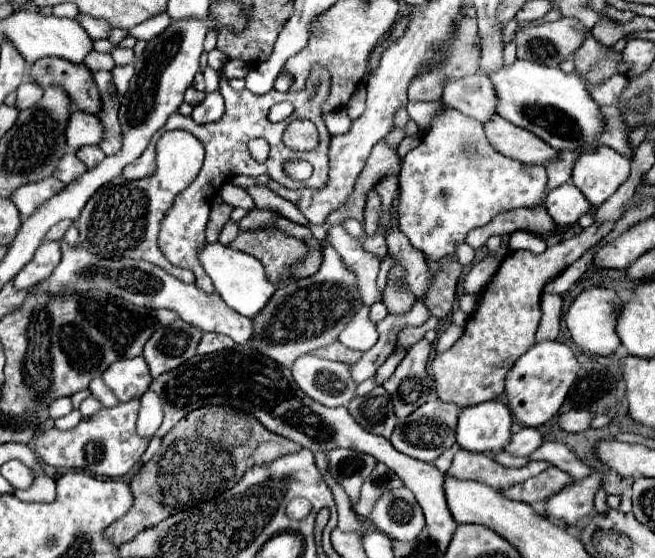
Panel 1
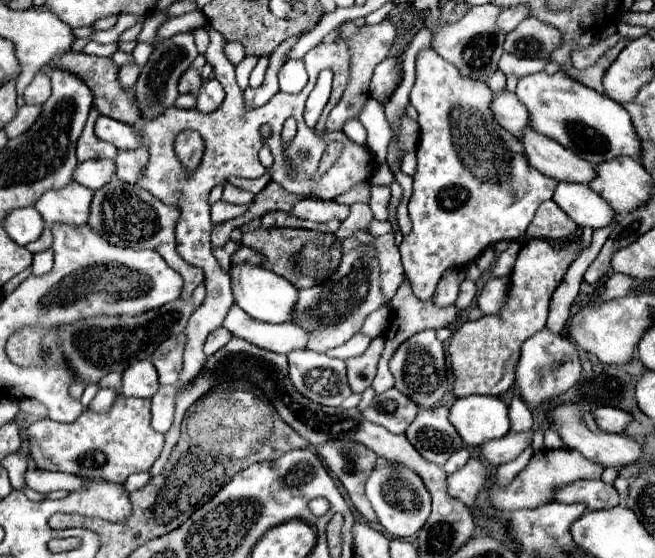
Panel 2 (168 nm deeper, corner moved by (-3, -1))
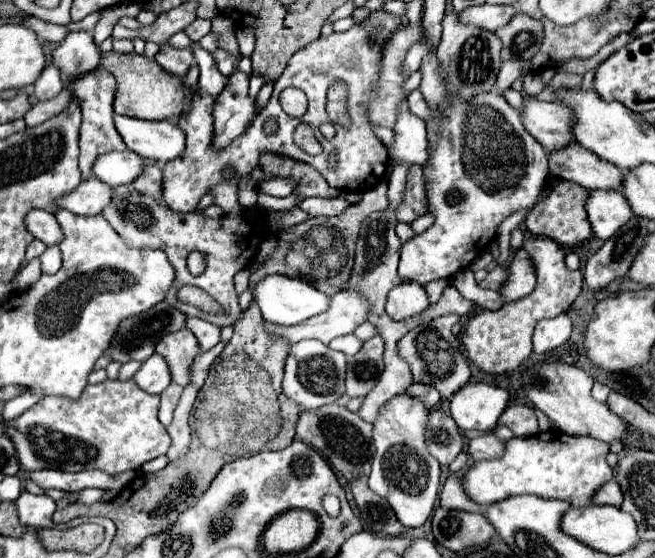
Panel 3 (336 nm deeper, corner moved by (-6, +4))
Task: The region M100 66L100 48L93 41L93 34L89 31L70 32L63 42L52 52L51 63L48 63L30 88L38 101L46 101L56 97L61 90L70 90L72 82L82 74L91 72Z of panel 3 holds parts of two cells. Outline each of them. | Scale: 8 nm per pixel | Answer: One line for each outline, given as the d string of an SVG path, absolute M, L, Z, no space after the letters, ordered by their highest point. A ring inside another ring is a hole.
M89 31L70 32L52 52L51 64L60 71L64 90L70 90L72 82L82 74L100 66L100 48Z
M48 63L32 84L30 93L34 94L38 101L46 101L56 97L61 90L64 90L64 85L60 71L53 64Z

